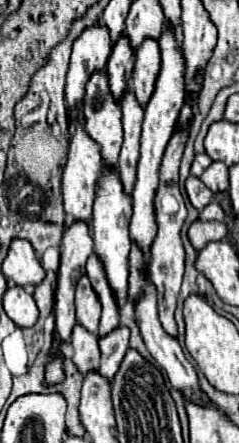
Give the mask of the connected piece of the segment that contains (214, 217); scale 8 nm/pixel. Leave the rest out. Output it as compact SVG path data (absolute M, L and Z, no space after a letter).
M211 201L201 213L199 213L201 221L223 221L223 209L219 207L217 201Z

